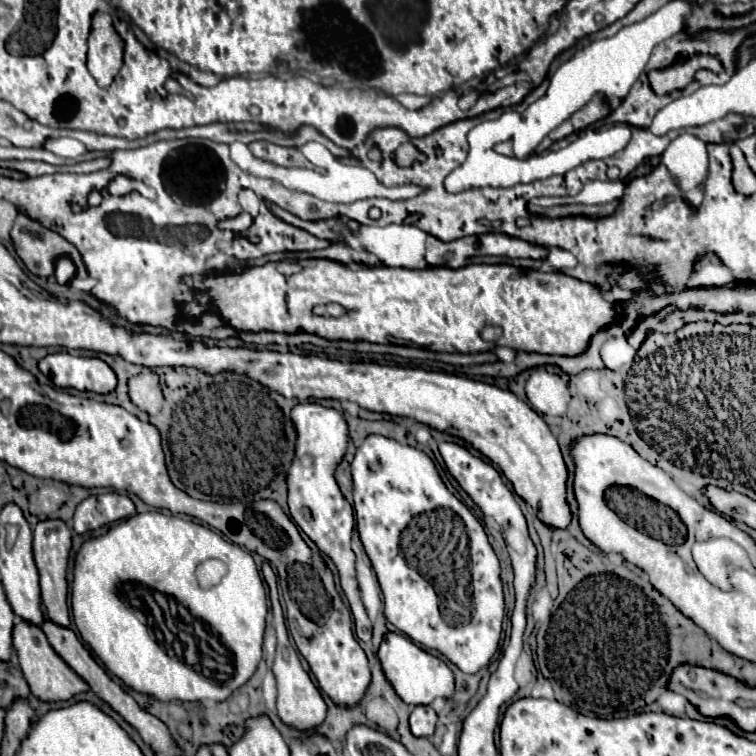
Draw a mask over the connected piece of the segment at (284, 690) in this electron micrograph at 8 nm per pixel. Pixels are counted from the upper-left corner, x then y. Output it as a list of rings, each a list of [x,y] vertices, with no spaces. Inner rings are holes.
[[[264,561],[262,565],[262,575],[270,587],[270,603],[272,603],[272,615],[274,615],[274,627],[276,627],[276,635],[278,635],[278,649],[276,649],[276,657],[272,663],[272,673],[278,681],[278,701],[276,701],[276,709],[278,709],[278,717],[284,725],[298,729],[298,731],[310,731],[310,729],[318,729],[324,719],[326,719],[326,703],[322,699],[322,695],[318,693],[318,689],[314,687],[314,683],[310,681],[308,673],[302,669],[298,653],[296,651],[286,651],[290,645],[288,639],[288,631],[286,631],[286,623],[284,623],[284,615],[282,615],[282,607],[278,601],[278,591],[276,591],[276,575],[270,567],[270,563]]]

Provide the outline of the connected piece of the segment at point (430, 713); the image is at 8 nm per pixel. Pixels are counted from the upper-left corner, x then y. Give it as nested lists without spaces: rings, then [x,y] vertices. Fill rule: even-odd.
[[[418,705],[410,713],[410,729],[416,737],[432,737],[436,731],[438,715],[430,705]]]

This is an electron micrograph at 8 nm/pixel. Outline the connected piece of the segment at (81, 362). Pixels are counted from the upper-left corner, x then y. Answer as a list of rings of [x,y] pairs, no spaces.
[[[70,353],[46,355],[40,361],[40,371],[54,381],[56,387],[92,391],[92,393],[112,393],[116,389],[118,377],[98,357],[74,357]]]

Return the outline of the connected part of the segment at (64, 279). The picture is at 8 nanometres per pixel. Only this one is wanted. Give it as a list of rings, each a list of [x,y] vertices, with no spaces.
[[[60,257],[56,261],[56,281],[58,283],[68,283],[74,277],[74,271],[76,271],[76,267],[68,257]]]

